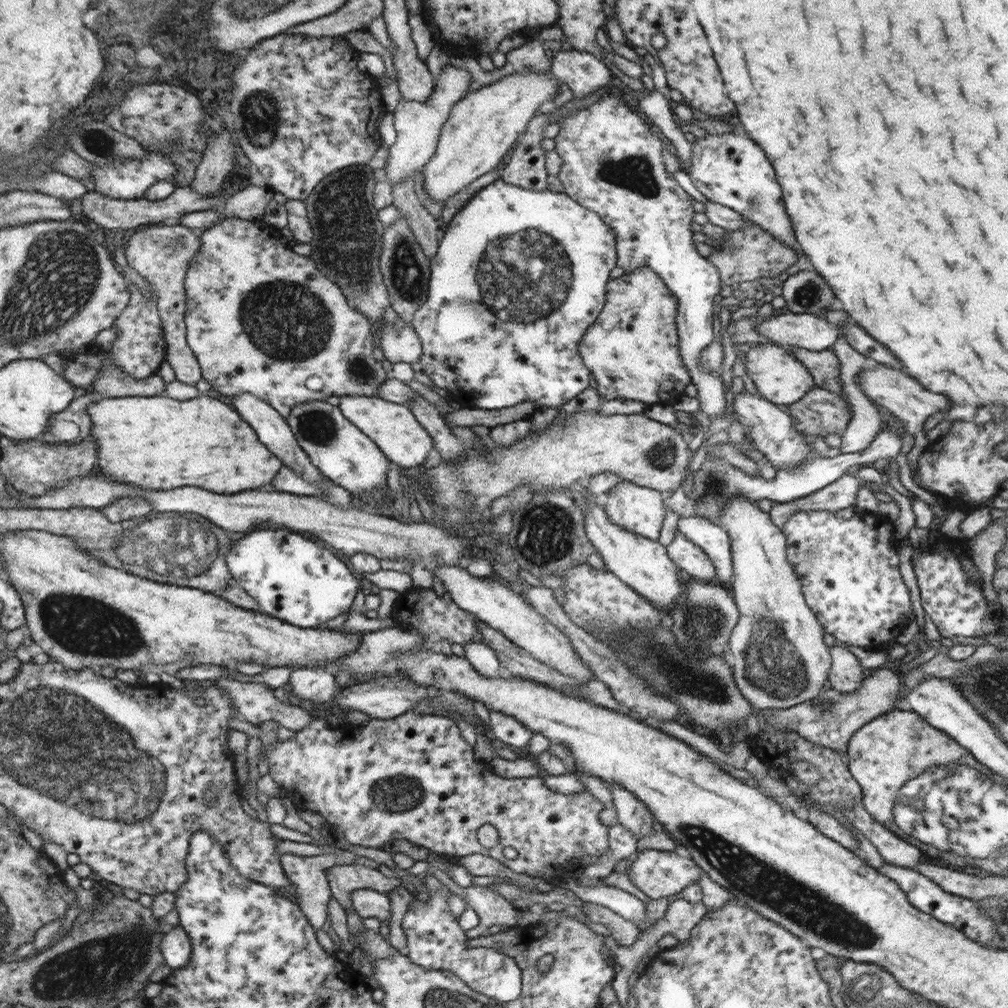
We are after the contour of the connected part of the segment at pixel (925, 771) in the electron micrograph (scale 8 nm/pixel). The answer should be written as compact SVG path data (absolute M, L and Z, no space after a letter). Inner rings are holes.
M907 707L887 712L856 731L846 754L852 776L862 788L864 808L870 816L930 858L940 858L940 850L949 850L950 831L940 822L938 825L926 826L922 816L910 816L910 806L916 806L918 801L918 790L942 790L943 796L951 785L933 783L947 776L953 762L976 768L990 779L990 770L980 764L969 750ZM938 838L942 840L940 848L936 846Z

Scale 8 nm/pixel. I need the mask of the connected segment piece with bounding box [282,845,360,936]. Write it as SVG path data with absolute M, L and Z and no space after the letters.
M334 845L330 846L335 850L335 854L324 854L318 856L296 856L296 854L286 854L283 856L282 861L284 868L290 877L290 880L295 886L295 897L298 900L298 904L301 905L303 911L307 914L308 919L311 921L312 926L315 926L317 930L322 929L330 936L330 932L326 930L328 922L331 920L328 917L328 906L332 902L333 888L331 887L331 882L326 871L336 865L346 865L354 863L359 856L354 853L340 849Z

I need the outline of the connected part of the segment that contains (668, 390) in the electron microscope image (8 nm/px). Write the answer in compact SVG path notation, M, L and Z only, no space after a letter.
M645 266L645 268L637 268L636 271L629 272L628 274L619 273L616 278L608 282L606 290L608 290L608 293L606 293L606 304L604 304L603 311L600 312L599 319L592 323L592 326L588 328L588 332L584 338L580 340L579 351L582 354L584 365L586 365L586 368L592 372L592 376L596 378L596 386L598 386L597 393L606 401L614 400L616 398L624 398L644 402L648 406L658 404L657 402L662 402L662 400L664 400L663 394L667 394L668 400L674 396L678 396L678 393L684 394L684 388L692 383L692 378L691 372L688 372L688 369L684 364L684 356L681 355L679 349L679 336L678 329L676 328L676 312L679 308L679 304L670 289L664 284L664 281L661 280L658 274L656 274L651 268Z

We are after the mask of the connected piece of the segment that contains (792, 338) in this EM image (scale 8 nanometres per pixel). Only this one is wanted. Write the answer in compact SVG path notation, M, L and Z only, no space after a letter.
M782 314L758 322L760 335L780 347L805 348L810 351L831 349L839 336L839 328L825 318L812 314Z

